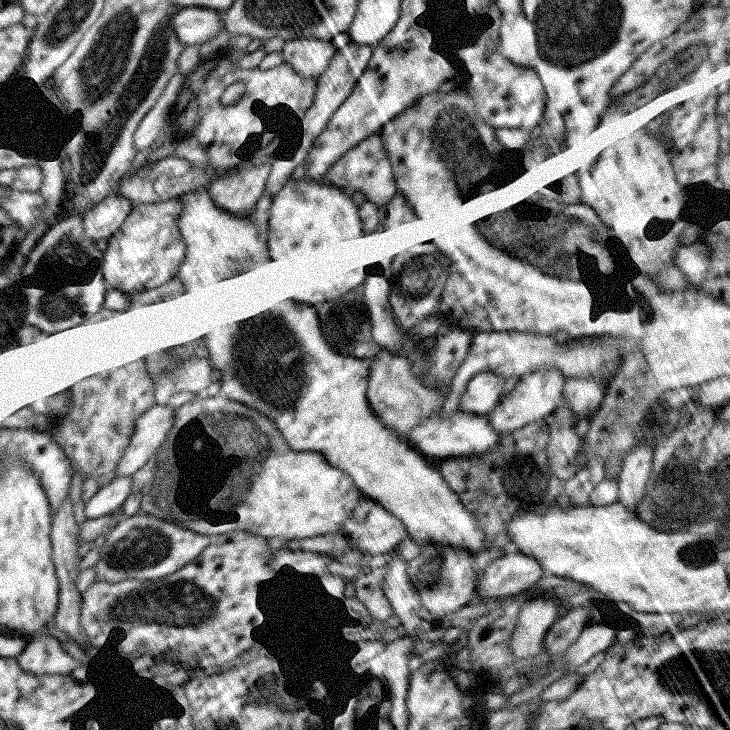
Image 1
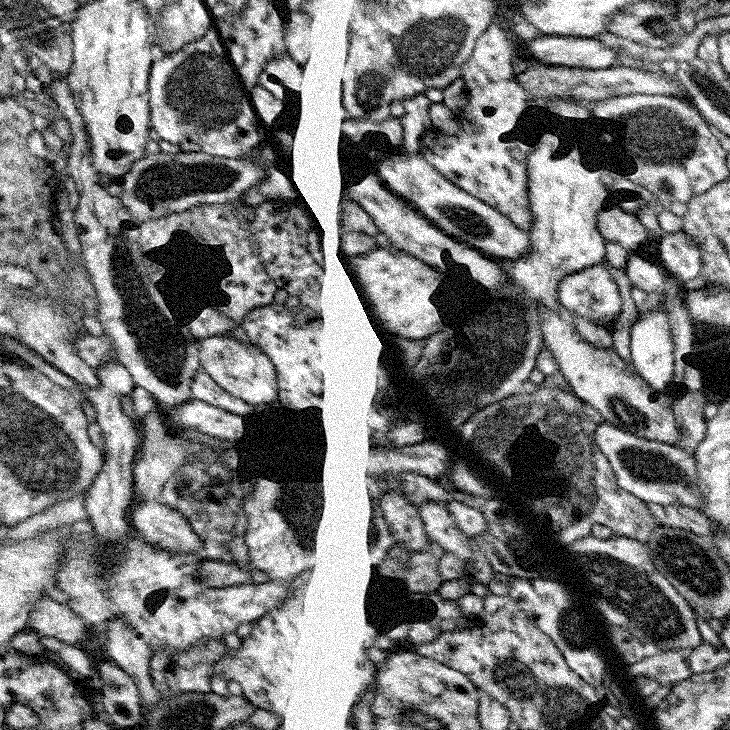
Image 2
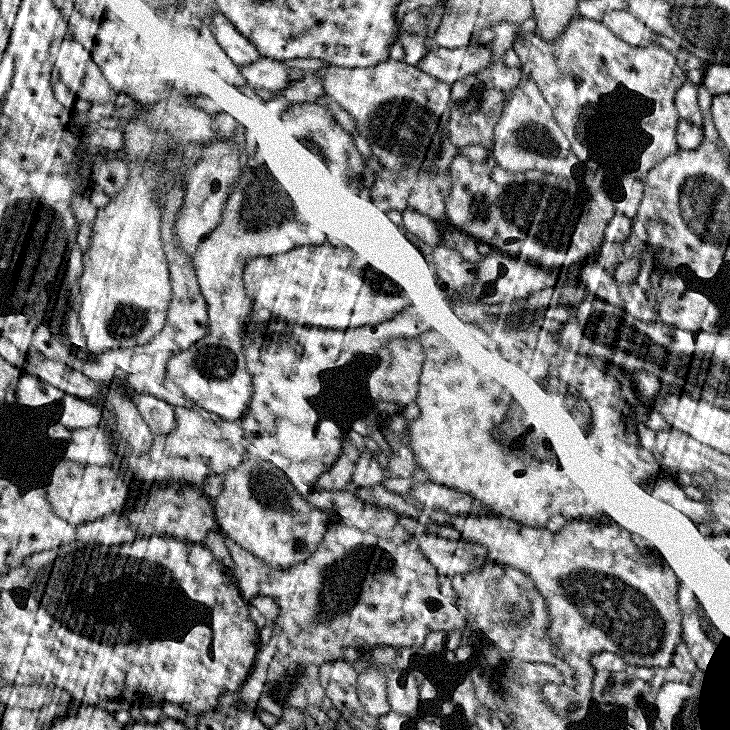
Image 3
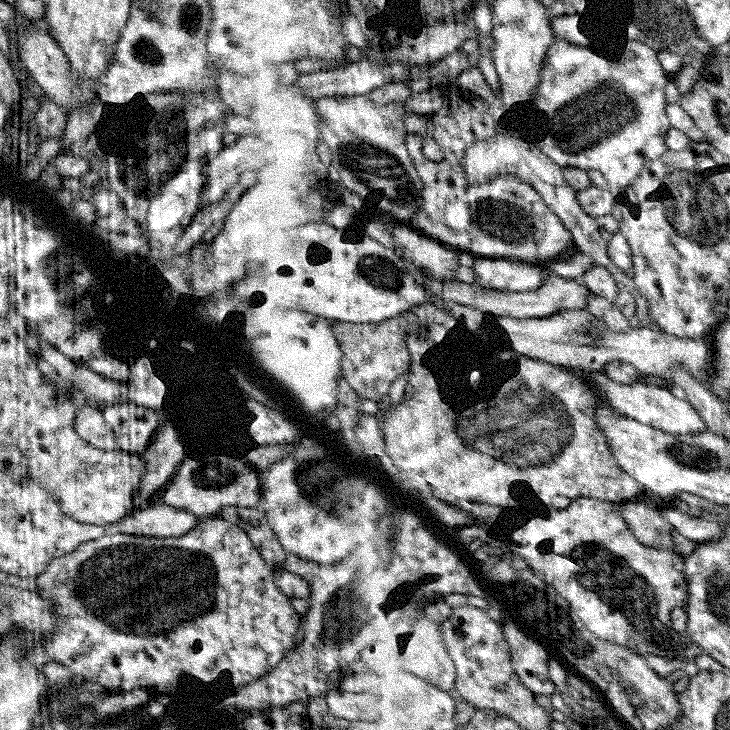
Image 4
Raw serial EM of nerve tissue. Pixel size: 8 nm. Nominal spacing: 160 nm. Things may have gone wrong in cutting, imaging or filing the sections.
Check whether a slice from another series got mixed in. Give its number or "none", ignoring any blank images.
none

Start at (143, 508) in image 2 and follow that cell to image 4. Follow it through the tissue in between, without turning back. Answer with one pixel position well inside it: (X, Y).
(160, 520)

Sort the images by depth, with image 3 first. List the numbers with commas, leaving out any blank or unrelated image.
3, 4, 2, 1

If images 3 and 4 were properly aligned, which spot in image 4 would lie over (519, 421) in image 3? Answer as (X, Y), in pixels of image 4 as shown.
(508, 413)

